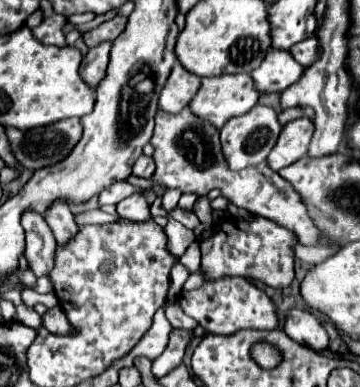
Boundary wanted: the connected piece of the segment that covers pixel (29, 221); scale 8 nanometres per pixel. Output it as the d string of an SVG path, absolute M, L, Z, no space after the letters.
M25 211L21 217L21 225L27 237L25 257L29 261L29 269L37 277L49 275L55 259L55 247L57 247L51 227L37 211Z

